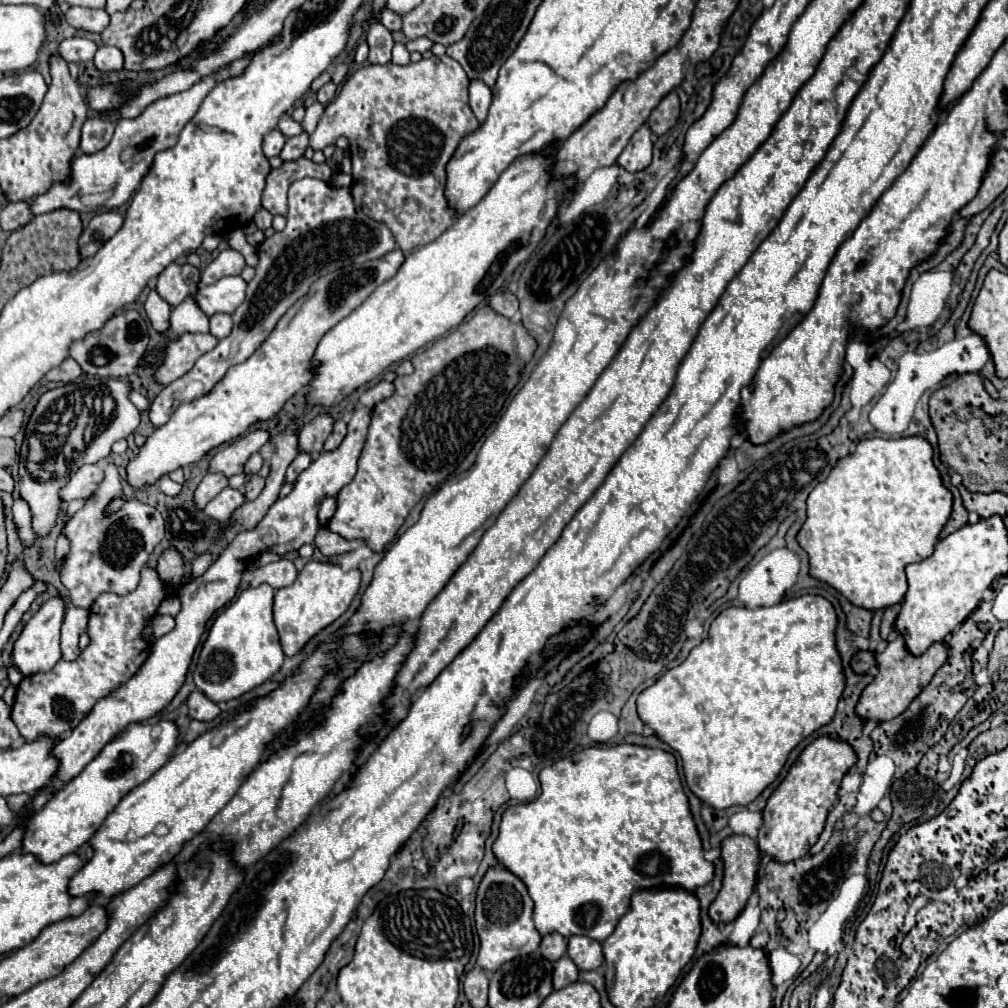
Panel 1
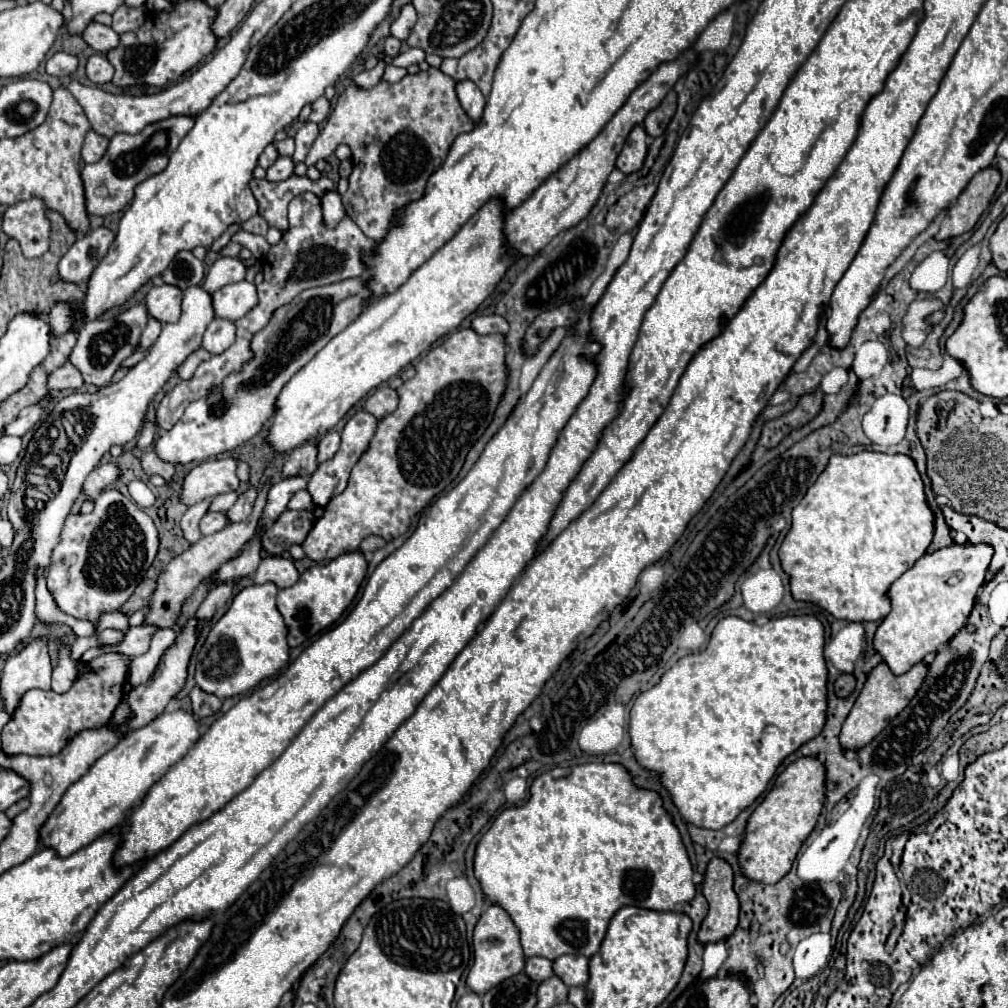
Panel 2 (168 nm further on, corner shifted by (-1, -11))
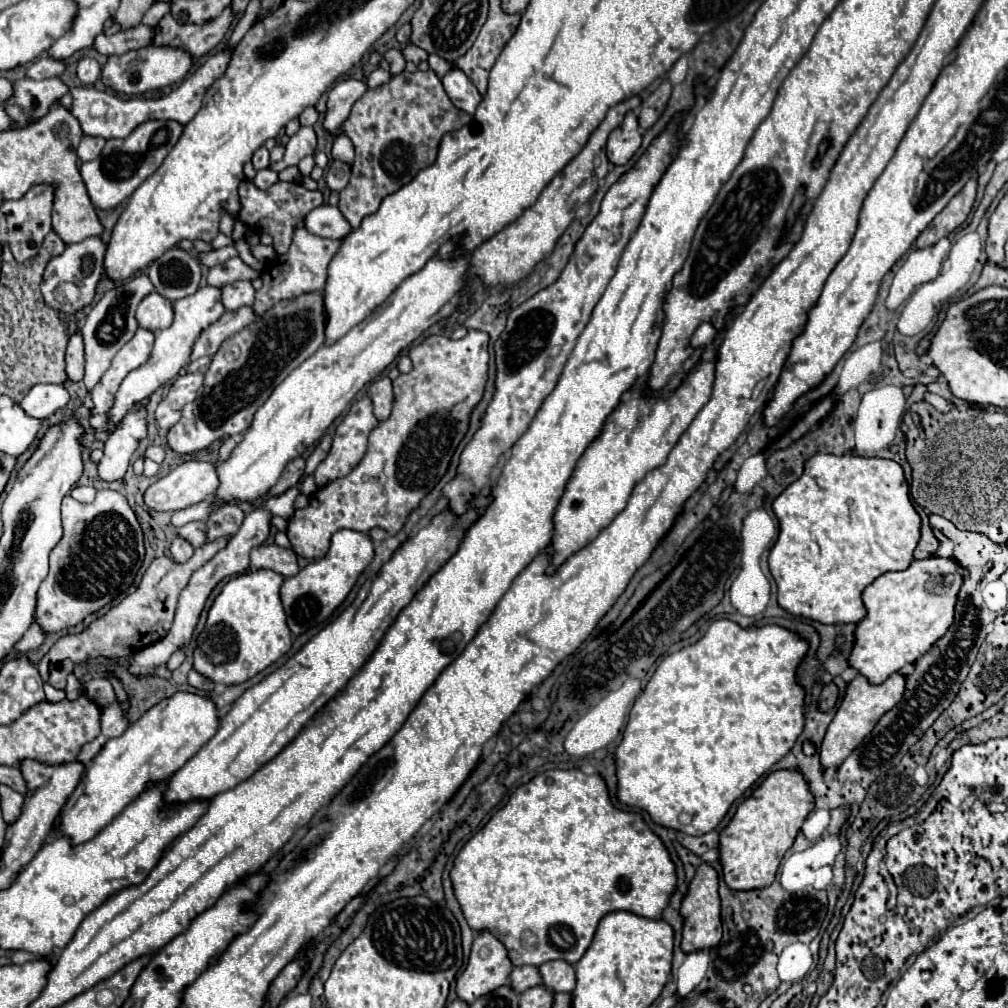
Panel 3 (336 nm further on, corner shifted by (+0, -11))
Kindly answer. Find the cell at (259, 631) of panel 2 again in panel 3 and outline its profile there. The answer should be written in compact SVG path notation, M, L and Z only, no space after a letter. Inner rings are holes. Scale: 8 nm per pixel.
M256 570L256 572L246 572L238 578L232 578L220 592L220 596L214 600L210 612L208 612L208 622L204 630L200 632L196 640L196 650L194 650L194 670L202 674L204 678L210 678L212 682L218 684L242 684L250 678L254 678L258 672L274 664L280 656L284 656L290 646L292 646L292 634L286 624L286 614L280 602L280 586L284 578L272 570Z

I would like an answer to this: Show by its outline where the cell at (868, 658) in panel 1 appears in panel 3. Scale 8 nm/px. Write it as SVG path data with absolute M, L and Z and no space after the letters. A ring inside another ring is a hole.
M830 682L830 684L824 686L824 690L822 690L822 694L820 694L820 700L818 700L820 710L830 710L830 708L834 708L834 706L836 706L836 700L838 700L838 686L836 686L834 682Z

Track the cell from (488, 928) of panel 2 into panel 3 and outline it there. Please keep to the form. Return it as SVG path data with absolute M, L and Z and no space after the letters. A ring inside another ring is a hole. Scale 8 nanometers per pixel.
M480 930L474 938L468 966L456 980L456 992L464 1002L472 1004L476 998L508 984L512 968L506 946L488 930ZM482 946L490 948L488 958L480 954Z

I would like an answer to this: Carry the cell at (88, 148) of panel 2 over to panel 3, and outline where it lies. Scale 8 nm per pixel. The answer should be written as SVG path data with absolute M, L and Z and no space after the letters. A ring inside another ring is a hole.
M84 136L80 140L80 146L78 146L78 158L82 162L88 162L88 160L94 160L100 156L102 148L104 148L106 140L104 138L94 138L94 136Z

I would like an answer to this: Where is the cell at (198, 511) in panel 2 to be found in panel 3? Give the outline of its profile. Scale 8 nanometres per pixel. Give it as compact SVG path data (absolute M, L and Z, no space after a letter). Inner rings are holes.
M176 536L172 546L170 546L170 552L172 552L172 558L176 558L176 562L186 562L192 556L194 548L192 548L192 544L188 540Z

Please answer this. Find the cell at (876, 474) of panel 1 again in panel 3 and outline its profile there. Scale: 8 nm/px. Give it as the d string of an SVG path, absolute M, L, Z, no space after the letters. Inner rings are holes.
M816 454L806 462L802 478L798 478L792 486L788 486L788 490L784 490L784 494L780 494L780 498L776 498L772 508L780 522L780 536L774 544L774 548L770 550L768 564L770 564L770 572L772 572L774 580L778 584L778 604L794 616L812 618L822 624L850 624L850 622L856 624L856 622L860 622L866 616L866 606L862 602L864 588L870 586L878 576L882 576L886 572L906 570L910 566L910 562L914 560L914 548L918 546L918 540L920 540L922 520L910 500L910 486L904 478L904 470L898 462L886 460L886 458L868 458L868 456L858 456L858 454L842 454L842 456Z

